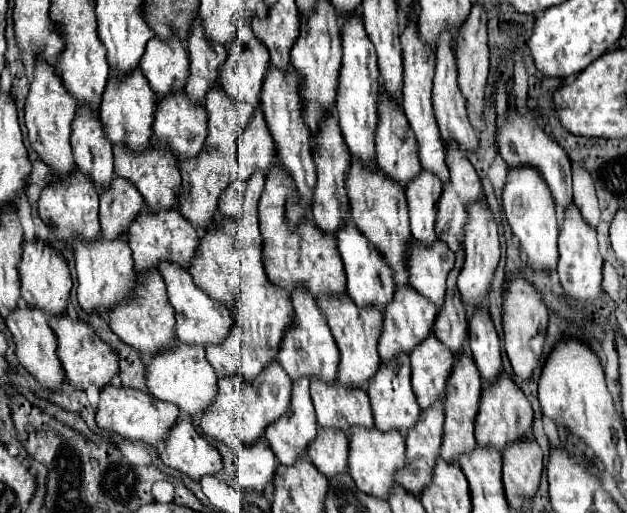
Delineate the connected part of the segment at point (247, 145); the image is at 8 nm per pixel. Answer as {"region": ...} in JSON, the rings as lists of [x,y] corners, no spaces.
{"region":[[[259,109],[257,117],[253,117],[253,125],[241,131],[237,165],[231,169],[231,179],[247,181],[255,169],[267,173],[273,157],[275,157],[273,137],[269,137],[265,117],[261,117],[261,109]]]}

